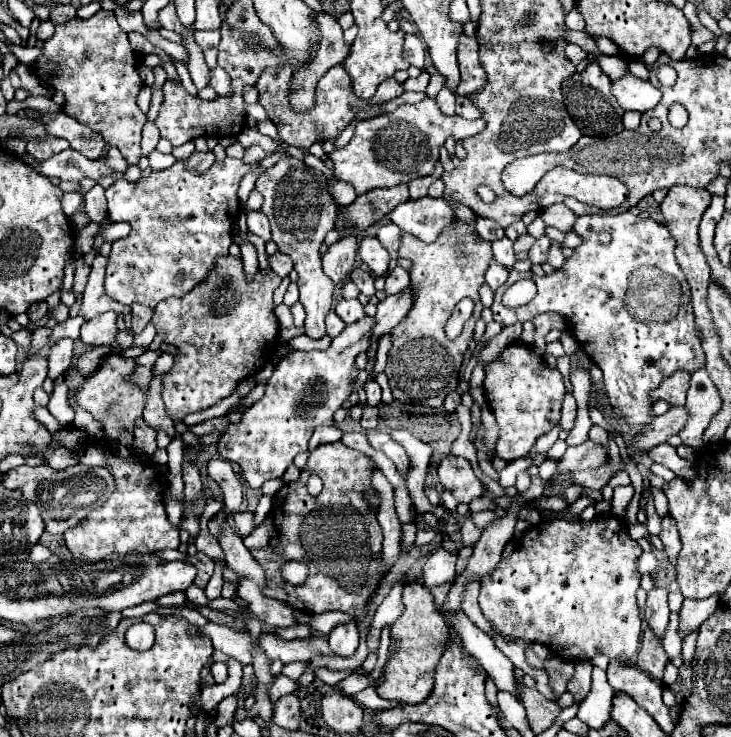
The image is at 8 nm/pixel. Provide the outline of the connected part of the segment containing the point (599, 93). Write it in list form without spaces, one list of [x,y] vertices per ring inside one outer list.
[[[590,62],[582,74],[574,74],[566,84],[562,86],[564,104],[568,114],[572,116],[574,124],[582,130],[586,136],[614,136],[622,132],[622,114],[624,110],[618,106],[618,102],[612,96],[612,82],[602,72],[602,68],[596,62]]]

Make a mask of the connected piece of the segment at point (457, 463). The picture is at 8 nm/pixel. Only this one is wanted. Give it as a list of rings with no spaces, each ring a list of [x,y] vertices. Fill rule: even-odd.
[[[452,454],[442,458],[438,462],[438,478],[440,478],[440,484],[444,488],[452,490],[452,494],[458,502],[468,504],[470,500],[488,494],[488,490],[476,478],[472,464],[466,458],[458,458]]]

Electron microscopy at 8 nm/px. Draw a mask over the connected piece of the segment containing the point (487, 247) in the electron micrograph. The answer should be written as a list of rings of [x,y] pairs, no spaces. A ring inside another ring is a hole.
[[[456,218],[446,230],[440,232],[438,240],[426,244],[416,236],[402,234],[400,258],[410,260],[410,288],[412,288],[412,308],[406,314],[402,324],[392,330],[392,350],[388,356],[386,374],[390,378],[390,388],[396,400],[414,402],[430,408],[442,408],[446,394],[450,394],[458,386],[458,370],[472,340],[472,332],[476,322],[480,320],[482,302],[478,296],[480,286],[484,284],[484,272],[492,260],[492,244],[480,240],[476,232],[476,224],[466,224]],[[460,242],[466,248],[466,256],[458,256],[454,252],[454,244]],[[462,298],[474,300],[474,314],[464,326],[462,334],[456,340],[450,340],[444,332],[448,318],[454,312],[454,306]]]

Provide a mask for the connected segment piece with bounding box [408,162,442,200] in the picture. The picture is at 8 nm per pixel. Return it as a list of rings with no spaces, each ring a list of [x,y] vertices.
[[[438,162],[438,164],[436,164],[436,170],[434,170],[434,174],[432,174],[432,176],[412,180],[412,182],[408,184],[408,188],[410,188],[410,198],[412,198],[412,200],[418,200],[420,196],[426,196],[428,186],[430,186],[436,178],[440,178],[440,174],[442,174],[442,164]]]

